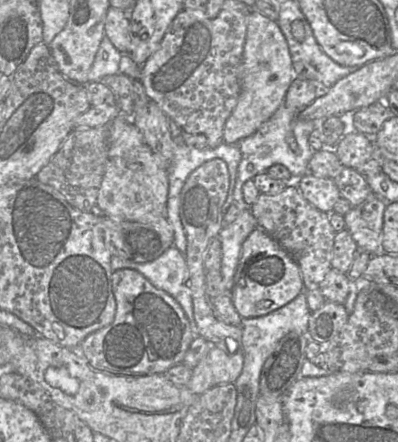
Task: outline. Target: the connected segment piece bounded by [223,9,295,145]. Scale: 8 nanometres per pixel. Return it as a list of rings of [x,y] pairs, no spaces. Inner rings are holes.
[[[251,9],[247,17],[246,39],[240,64],[241,91],[235,108],[226,120],[223,143],[238,145],[241,140],[254,134],[284,104],[286,93],[294,79],[291,54],[279,25],[264,14]]]

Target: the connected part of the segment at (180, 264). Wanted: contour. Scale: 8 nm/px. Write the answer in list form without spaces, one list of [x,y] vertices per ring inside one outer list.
[[[173,245],[157,259],[148,263],[135,263],[112,257],[111,269],[133,269],[142,274],[153,286],[172,296],[187,316],[194,336],[198,328],[194,319],[190,275],[185,256]]]

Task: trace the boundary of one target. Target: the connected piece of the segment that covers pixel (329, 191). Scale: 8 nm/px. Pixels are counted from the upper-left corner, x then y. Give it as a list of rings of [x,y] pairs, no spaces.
[[[308,172],[296,181],[300,193],[309,203],[324,213],[334,212],[334,205],[341,196],[333,179],[319,178]]]

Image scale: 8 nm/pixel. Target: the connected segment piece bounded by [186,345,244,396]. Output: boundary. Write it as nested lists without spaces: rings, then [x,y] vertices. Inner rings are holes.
[[[212,345],[204,358],[192,369],[192,376],[187,388],[196,396],[200,396],[208,389],[221,384],[234,384],[240,376],[244,365],[244,353],[238,349],[234,354],[228,354],[220,347]]]

